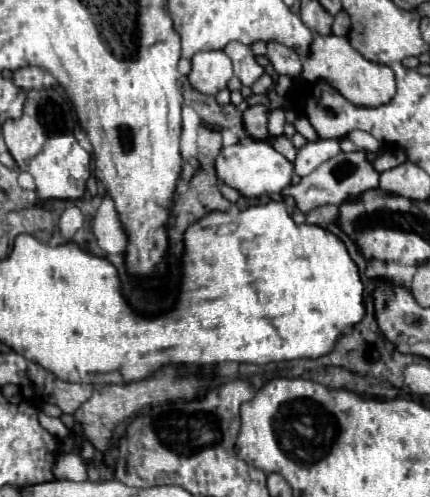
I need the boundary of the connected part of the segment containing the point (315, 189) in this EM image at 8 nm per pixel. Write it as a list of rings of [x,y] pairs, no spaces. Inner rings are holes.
[[[340,152],[338,156],[318,166],[312,174],[304,176],[302,182],[298,182],[296,186],[288,186],[286,194],[290,194],[296,200],[296,208],[302,214],[306,214],[324,204],[342,204],[348,198],[358,198],[362,192],[370,188],[378,188],[378,172],[366,160],[366,152]]]

